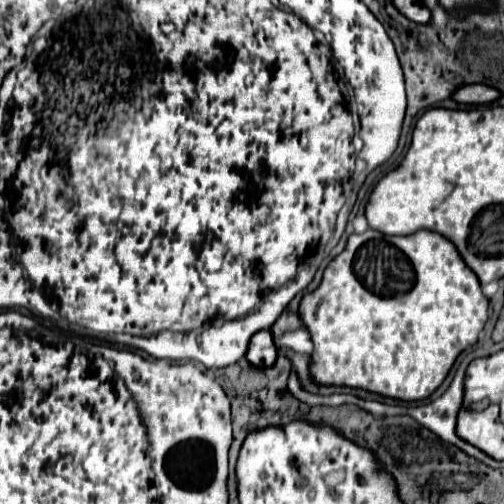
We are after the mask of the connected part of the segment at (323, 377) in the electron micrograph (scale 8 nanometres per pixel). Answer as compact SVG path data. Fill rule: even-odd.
M367 229L361 235L357 235L357 233L349 235L345 249L335 259L329 261L329 265L323 271L323 279L321 279L319 287L301 299L299 319L301 319L303 327L309 331L311 341L313 341L313 353L311 353L311 365L309 365L313 383L365 389L369 393L377 393L377 395L399 399L399 401L421 401L421 399L427 399L443 383L443 379L447 377L447 371L455 363L455 357L477 341L477 333L485 327L485 323L489 319L489 301L483 297L479 281L475 279L473 271L461 259L455 245L449 239L445 239L443 235L423 229L423 231L417 231L407 237L389 237L379 231Z

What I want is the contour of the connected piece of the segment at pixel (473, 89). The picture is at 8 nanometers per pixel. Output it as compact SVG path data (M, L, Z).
M467 85L467 87L457 89L451 97L453 97L457 103L465 103L465 105L487 105L487 103L493 103L493 101L499 97L499 93L497 93L497 89L493 89L493 87Z

